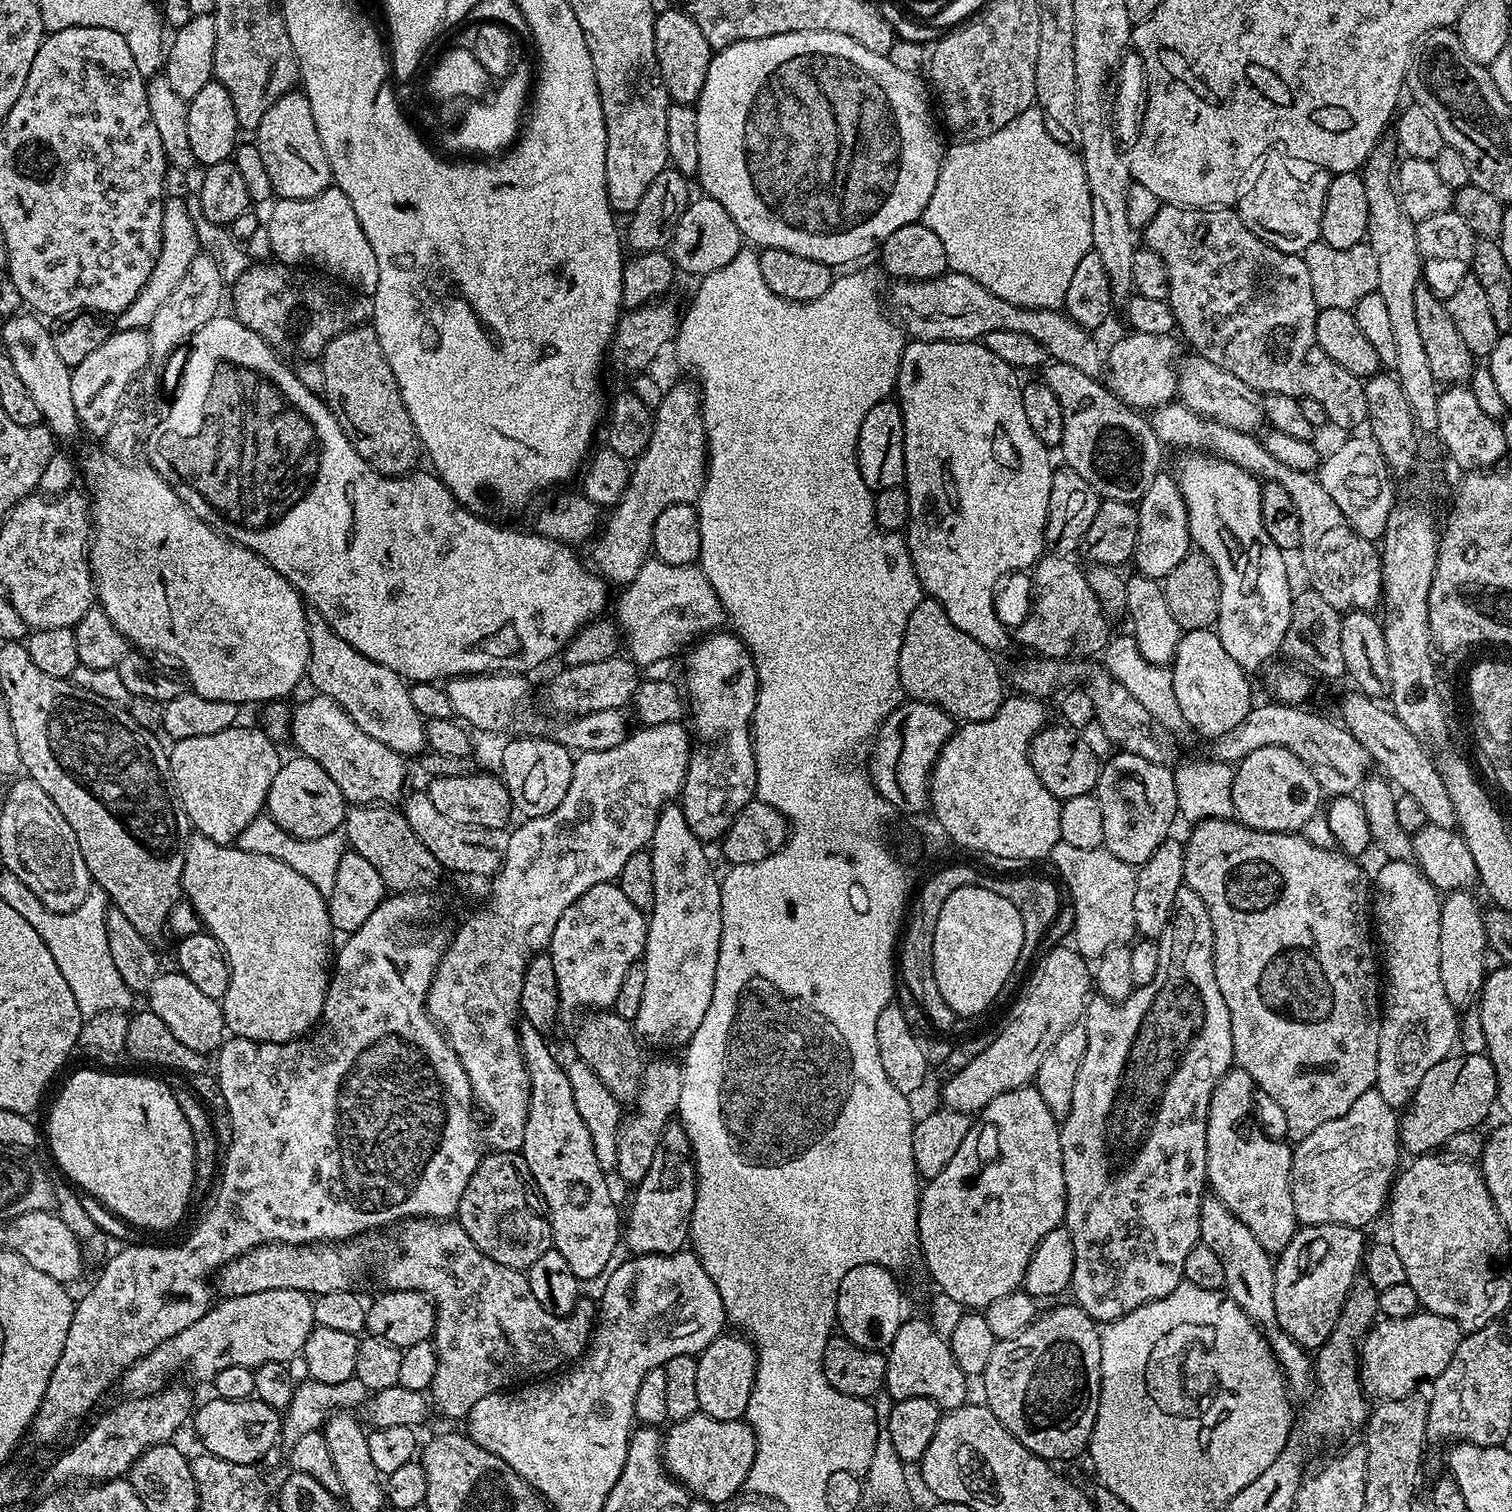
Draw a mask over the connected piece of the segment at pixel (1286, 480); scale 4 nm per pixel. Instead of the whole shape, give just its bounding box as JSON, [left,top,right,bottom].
[1150,402,1384,614]

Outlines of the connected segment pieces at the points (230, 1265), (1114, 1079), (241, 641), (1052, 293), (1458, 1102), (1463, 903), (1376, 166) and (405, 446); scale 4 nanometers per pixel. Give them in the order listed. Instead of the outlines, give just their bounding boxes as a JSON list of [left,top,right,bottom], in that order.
[[214,1218,594,1420],[1060,887,1234,1322],[82,450,310,706],[922,106,1092,310],[1398,1053,1497,1154],[1438,890,1490,1010],[1362,142,1438,434],[320,326,422,476]]

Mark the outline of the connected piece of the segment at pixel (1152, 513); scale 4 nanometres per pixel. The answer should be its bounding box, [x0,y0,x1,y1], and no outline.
[1135,470,1193,581]

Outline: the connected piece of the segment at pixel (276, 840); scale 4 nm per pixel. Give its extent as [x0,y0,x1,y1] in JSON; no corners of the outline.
[234,814,346,897]

